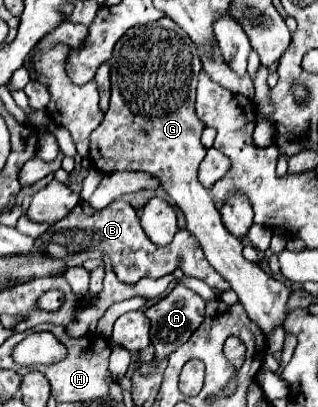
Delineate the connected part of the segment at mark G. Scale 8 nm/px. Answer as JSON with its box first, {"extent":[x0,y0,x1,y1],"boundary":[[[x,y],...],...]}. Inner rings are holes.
{"extent":[90,17,292,333],"boundary":[[[164,17],[164,19],[160,19],[160,21],[154,21],[154,23],[148,23],[148,25],[140,25],[140,27],[128,29],[128,31],[120,37],[120,41],[116,43],[116,47],[114,47],[114,53],[112,53],[112,57],[110,57],[110,67],[112,67],[112,101],[110,101],[110,109],[106,111],[106,117],[104,117],[104,121],[100,123],[100,127],[90,135],[90,147],[92,147],[92,163],[94,163],[94,167],[100,169],[102,173],[114,173],[114,171],[148,171],[150,175],[154,175],[154,177],[162,183],[162,189],[174,199],[174,203],[176,203],[176,205],[182,209],[182,213],[186,215],[188,231],[198,239],[198,243],[200,243],[200,247],[202,247],[202,251],[204,251],[208,263],[210,263],[210,265],[212,265],[212,267],[232,285],[232,289],[236,291],[236,295],[238,295],[238,299],[240,299],[240,303],[242,303],[246,315],[248,315],[264,333],[270,333],[270,329],[274,329],[276,325],[282,325],[282,323],[284,323],[284,319],[286,319],[286,311],[284,311],[284,309],[286,309],[286,301],[288,301],[292,289],[290,289],[282,279],[276,279],[276,277],[264,273],[256,263],[250,263],[250,261],[246,261],[246,259],[242,257],[242,247],[244,247],[242,241],[236,239],[236,237],[222,225],[220,211],[216,209],[216,205],[214,205],[214,201],[212,201],[208,189],[202,187],[202,183],[198,181],[198,167],[200,167],[202,159],[206,157],[206,147],[200,143],[200,135],[202,135],[204,123],[198,119],[198,115],[196,115],[196,111],[194,111],[196,83],[198,83],[198,73],[200,73],[200,69],[202,69],[202,63],[200,63],[200,55],[198,55],[196,45],[190,41],[190,37],[186,35],[186,31],[182,31],[170,17]]]}

